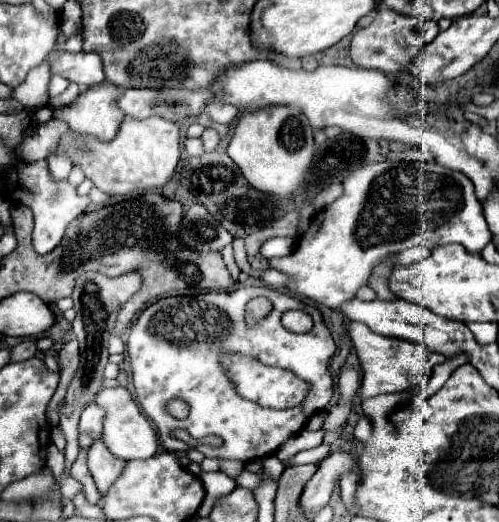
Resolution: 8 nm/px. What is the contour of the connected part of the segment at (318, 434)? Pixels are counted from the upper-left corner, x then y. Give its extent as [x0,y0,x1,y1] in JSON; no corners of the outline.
[294,430,322,450]

